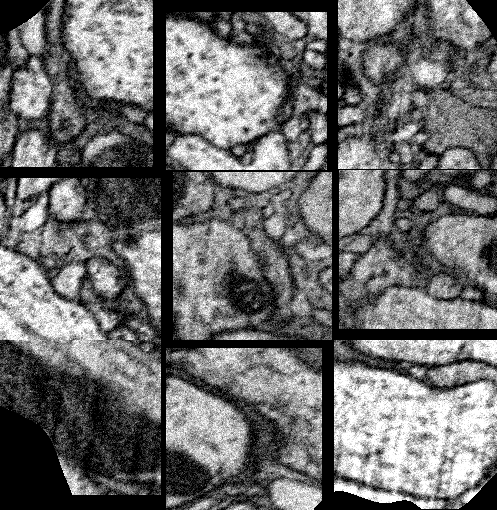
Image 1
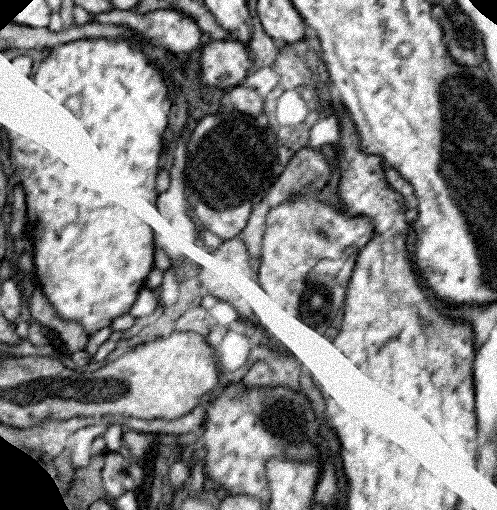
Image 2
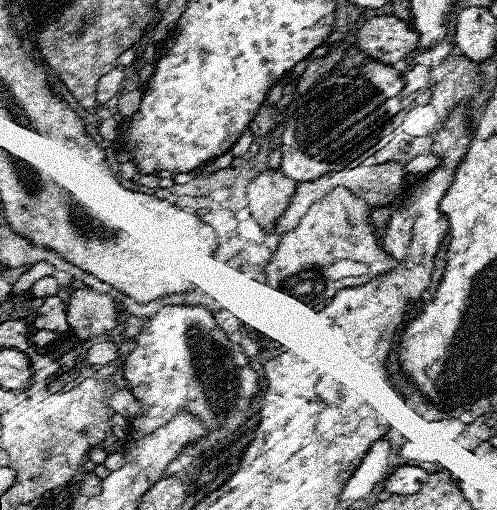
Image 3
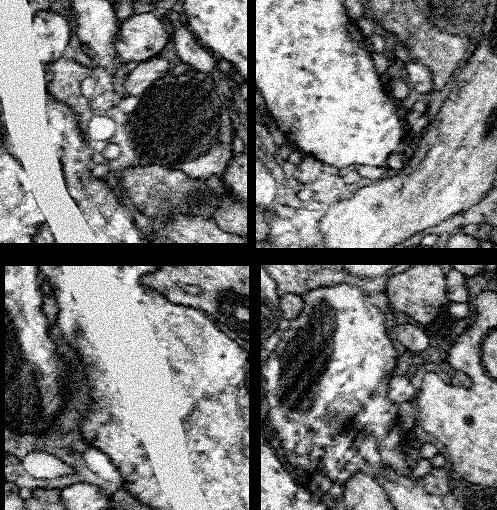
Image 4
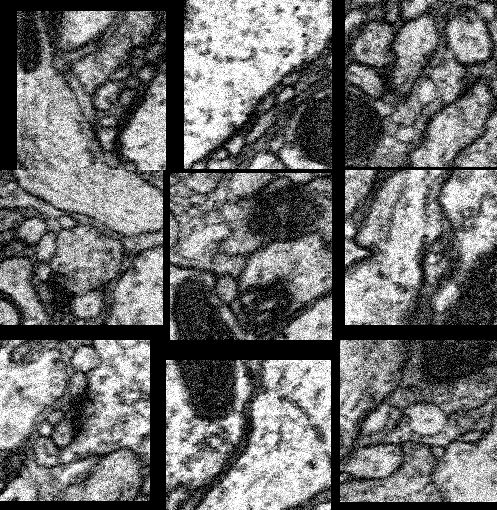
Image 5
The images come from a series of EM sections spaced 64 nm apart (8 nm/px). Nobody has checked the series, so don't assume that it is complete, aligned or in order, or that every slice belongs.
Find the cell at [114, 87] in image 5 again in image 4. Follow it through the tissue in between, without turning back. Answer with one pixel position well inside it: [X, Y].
[419, 78]

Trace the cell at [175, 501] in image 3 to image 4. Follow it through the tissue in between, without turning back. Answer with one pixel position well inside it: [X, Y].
[368, 506]

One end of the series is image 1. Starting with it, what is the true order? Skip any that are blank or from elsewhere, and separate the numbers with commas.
1, 2, 3, 4, 5

